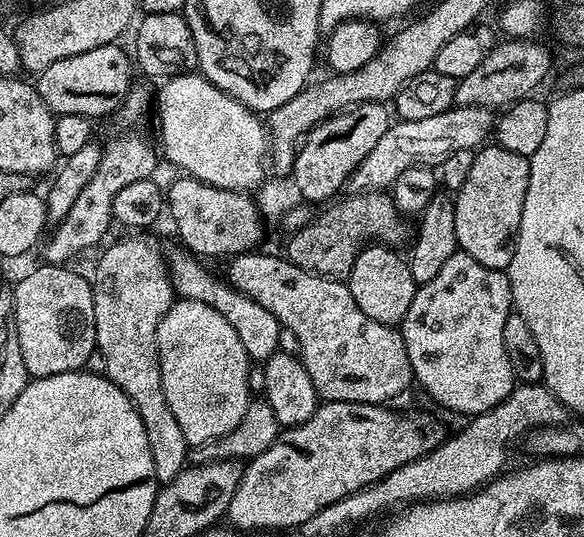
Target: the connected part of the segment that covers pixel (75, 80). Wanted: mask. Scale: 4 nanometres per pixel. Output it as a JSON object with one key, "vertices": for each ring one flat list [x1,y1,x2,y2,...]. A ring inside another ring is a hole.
{"vertices":[[111,43,98,49,90,49,90,53,74,53,74,57,62,57,62,61,54,61,50,69,39,72,34,86,42,101,52,110,53,116,86,115,89,119,99,120,99,115,111,116,119,111,121,103,134,85,132,79,134,63,120,45]]}

